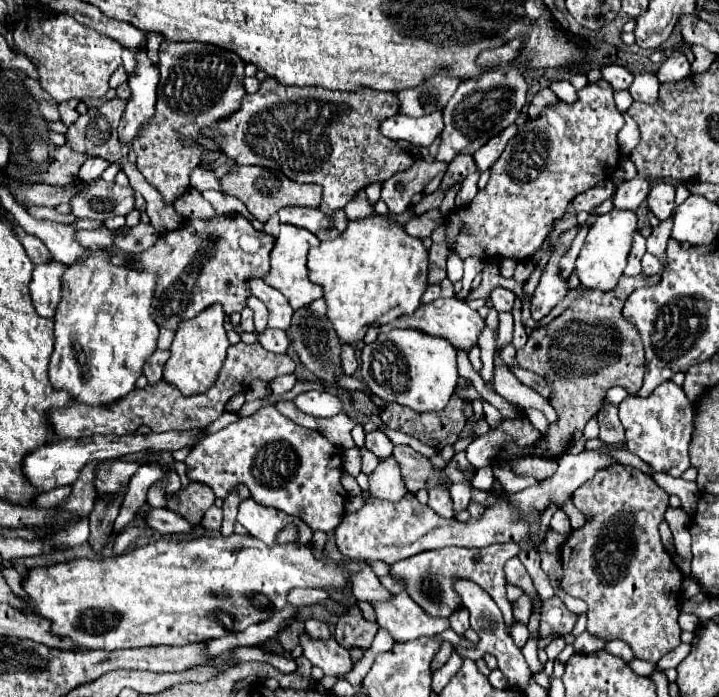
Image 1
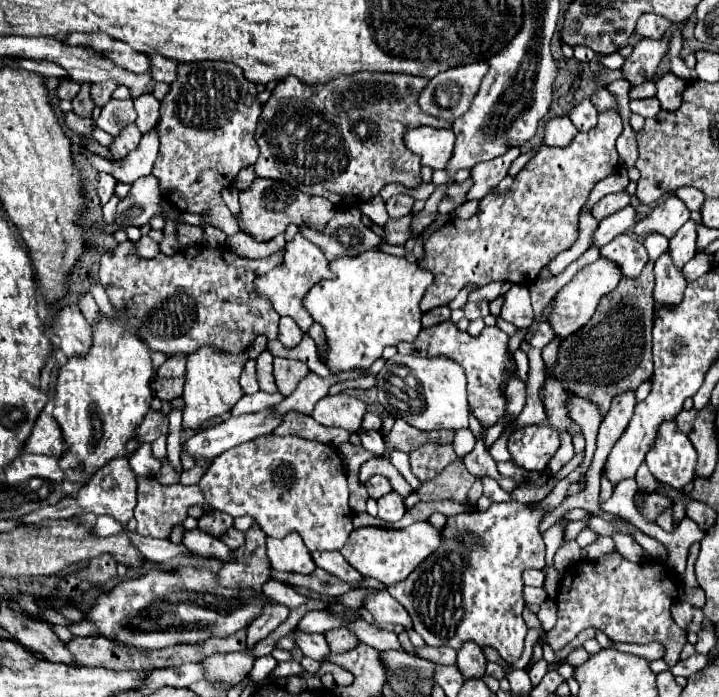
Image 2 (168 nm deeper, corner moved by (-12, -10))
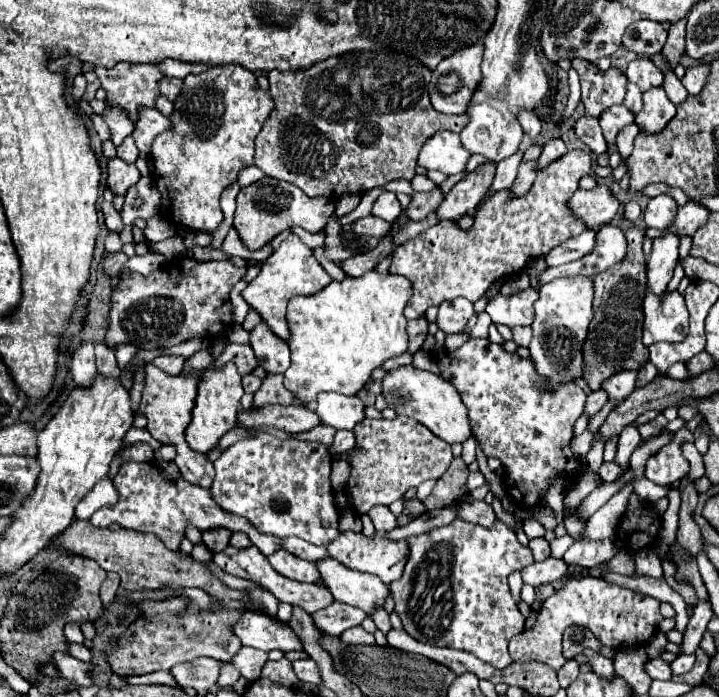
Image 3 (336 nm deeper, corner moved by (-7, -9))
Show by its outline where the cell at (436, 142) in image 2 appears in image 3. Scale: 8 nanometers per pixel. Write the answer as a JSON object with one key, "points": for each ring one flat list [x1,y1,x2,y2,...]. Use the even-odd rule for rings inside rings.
{"points":[[443,130,427,138,419,152,419,166,423,166,425,170,439,170,451,176,465,170,469,156,471,154,461,146,459,134]]}

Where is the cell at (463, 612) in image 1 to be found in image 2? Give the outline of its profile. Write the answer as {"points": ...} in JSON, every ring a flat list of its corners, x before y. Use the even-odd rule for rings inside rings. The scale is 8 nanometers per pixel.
{"points":[[464,643,464,647,458,651,458,671,464,677,464,681,468,679,482,679,484,671,486,671,486,657,482,653,480,647,476,647,476,643]]}

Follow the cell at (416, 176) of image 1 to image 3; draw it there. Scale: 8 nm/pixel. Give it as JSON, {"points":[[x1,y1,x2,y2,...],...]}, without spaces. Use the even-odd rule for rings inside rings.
{"points":[[385,190,385,192,377,198,377,202,375,202,375,206,373,206,373,216,383,218,383,220,387,220,387,222,395,222,395,220,399,218,399,214,401,214,401,204,399,204,399,200,397,200,397,194]]}

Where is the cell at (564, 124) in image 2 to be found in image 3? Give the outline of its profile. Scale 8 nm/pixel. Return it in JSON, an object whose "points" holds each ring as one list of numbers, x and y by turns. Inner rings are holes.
{"points":[[551,138,547,144,543,144,543,152,539,156,539,168,549,166,551,160,557,160,563,152,567,152,567,146,563,142,563,138]]}

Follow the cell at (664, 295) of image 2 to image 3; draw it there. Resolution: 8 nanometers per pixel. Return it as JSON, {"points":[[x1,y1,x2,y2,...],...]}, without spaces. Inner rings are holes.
{"points":[[647,290,643,310,645,310,645,324,643,324,645,346,651,346,661,340,681,342,687,336,689,312,679,292,651,294,651,290]]}

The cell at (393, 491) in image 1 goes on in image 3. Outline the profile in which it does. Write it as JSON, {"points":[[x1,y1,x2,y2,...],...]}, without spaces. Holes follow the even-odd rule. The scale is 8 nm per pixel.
{"points":[[373,506,369,516,371,516,377,532,389,532,389,530,393,530,397,526,397,518,389,510,389,506]]}

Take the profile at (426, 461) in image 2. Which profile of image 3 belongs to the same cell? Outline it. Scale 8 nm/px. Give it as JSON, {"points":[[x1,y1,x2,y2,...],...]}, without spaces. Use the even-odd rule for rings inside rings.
{"points":[[397,416,393,420,365,418,353,430,357,436,357,446,363,452,349,458,351,478,347,480,345,492,353,498,357,514,365,514,377,504,389,506,411,486,419,486,425,480,437,480,453,460,451,446,447,446,447,442,435,438,431,430,407,416]]}

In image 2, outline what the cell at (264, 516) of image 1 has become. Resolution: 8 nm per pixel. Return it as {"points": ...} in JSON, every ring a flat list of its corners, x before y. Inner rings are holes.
{"points":[[290,533,284,539,268,539,266,545,268,545,270,565,276,571,310,575,316,569,316,565,312,563,310,551,306,549,300,535,296,533]]}

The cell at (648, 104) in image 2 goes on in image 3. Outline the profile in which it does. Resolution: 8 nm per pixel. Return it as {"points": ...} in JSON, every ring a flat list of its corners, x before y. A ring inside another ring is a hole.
{"points":[[631,82,627,84,627,96,623,102,633,114,639,114,639,110,643,110,643,98,641,98,641,90,637,86,633,86]]}

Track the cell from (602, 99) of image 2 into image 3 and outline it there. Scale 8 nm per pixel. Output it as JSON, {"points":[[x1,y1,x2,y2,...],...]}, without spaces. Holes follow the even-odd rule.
{"points":[[611,106,607,108,607,112,603,112,599,116,601,128,603,128,603,136,607,140,607,152,609,152,609,164,613,168,623,164,623,156,617,152,615,148,615,136,619,134,619,130,627,124,631,124,635,120,635,116,625,108,625,106]]}

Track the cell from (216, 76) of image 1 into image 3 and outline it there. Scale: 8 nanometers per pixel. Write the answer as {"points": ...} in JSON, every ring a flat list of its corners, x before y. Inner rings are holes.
{"points":[[213,66,203,74,189,74,183,80,181,94,173,100,173,114,169,116,171,128,161,132,153,140,153,166,155,166,155,184,161,192,161,214,175,226,187,226,199,232,215,230,223,212,219,206,221,192,237,180,241,168,253,164,253,140,263,126,265,118,273,110,273,100,269,92,261,90,253,72,243,66]]}

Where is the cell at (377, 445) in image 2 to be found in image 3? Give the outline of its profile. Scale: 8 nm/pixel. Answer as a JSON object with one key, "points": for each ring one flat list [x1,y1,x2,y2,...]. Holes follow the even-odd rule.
{"points":[[339,430,335,434,335,440,333,440,331,448,335,452,347,452,347,450,355,448,355,434,353,434,353,430]]}

